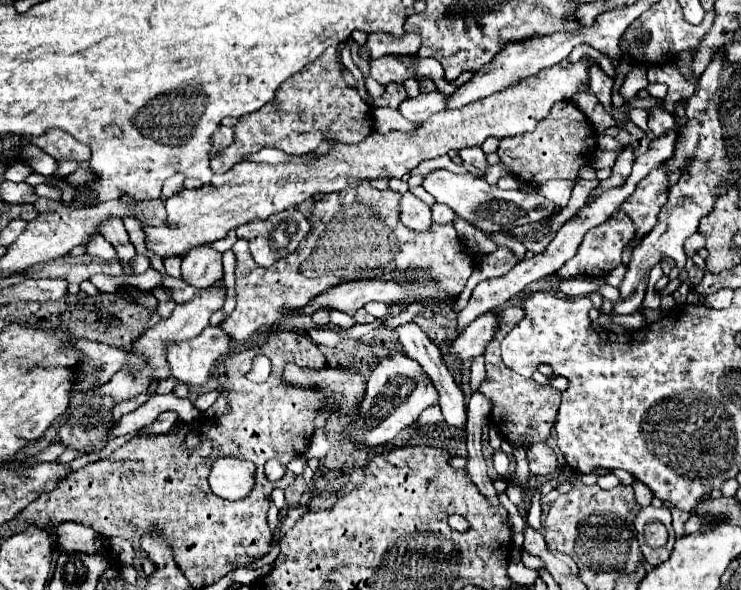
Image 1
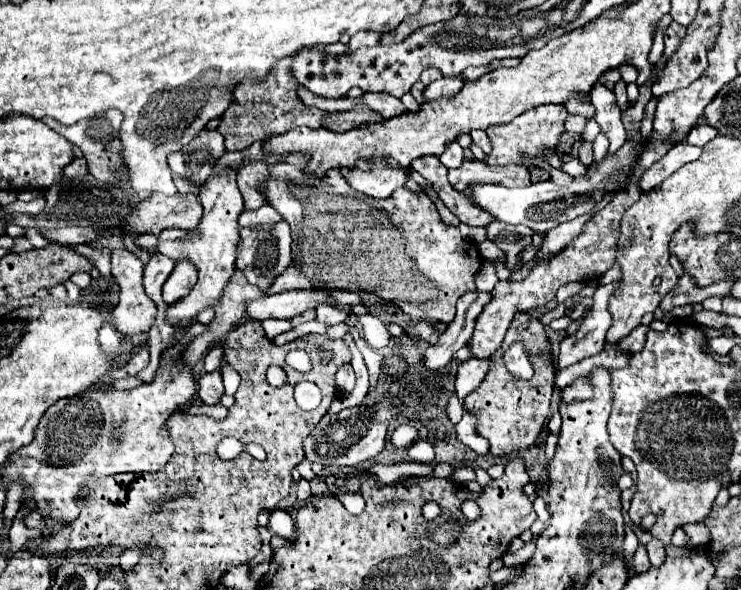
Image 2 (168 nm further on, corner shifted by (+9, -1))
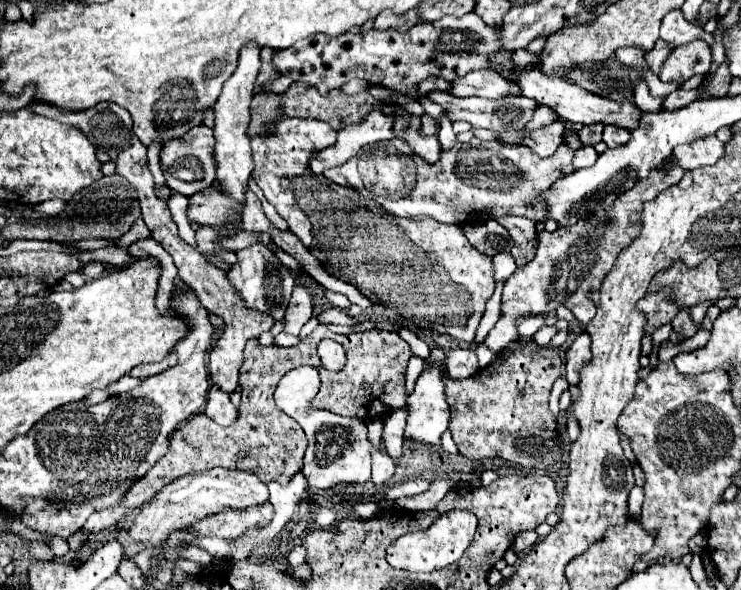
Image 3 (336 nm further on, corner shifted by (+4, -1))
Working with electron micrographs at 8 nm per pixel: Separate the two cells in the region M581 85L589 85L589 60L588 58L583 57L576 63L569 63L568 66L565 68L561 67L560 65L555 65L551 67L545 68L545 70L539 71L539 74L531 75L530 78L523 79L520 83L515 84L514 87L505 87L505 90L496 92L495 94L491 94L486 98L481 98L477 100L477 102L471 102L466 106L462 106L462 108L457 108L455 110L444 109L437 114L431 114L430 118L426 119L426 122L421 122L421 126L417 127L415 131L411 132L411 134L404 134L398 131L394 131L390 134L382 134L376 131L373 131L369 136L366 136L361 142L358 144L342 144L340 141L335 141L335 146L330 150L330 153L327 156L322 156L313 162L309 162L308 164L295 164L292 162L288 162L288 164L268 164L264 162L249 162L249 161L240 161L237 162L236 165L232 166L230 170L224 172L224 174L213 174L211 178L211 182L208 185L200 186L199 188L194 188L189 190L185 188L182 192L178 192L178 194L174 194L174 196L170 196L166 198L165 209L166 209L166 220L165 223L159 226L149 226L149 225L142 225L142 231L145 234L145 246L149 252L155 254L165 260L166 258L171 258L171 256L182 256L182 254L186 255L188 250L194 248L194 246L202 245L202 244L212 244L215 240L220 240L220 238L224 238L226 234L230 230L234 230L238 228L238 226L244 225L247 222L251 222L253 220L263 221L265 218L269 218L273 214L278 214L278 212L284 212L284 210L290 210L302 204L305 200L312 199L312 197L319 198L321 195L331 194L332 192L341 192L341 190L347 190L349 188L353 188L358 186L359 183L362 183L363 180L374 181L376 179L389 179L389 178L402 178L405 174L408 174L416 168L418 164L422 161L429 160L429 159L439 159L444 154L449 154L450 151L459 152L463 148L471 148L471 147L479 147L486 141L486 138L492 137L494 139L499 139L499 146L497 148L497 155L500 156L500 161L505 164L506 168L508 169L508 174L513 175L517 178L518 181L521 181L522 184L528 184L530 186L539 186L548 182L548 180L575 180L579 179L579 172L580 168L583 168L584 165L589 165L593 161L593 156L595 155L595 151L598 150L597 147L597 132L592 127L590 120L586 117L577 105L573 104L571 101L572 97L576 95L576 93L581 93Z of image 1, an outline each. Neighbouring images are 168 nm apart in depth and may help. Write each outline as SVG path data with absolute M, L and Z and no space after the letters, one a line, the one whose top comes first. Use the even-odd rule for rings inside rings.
M583 57L576 63L569 63L565 68L555 65L539 71L539 74L531 75L530 78L523 79L514 87L505 87L505 90L491 94L486 98L481 98L477 102L471 102L462 108L455 110L444 109L437 114L431 114L426 122L421 122L411 134L404 134L394 131L390 134L382 134L373 131L358 144L342 144L335 141L335 146L327 156L322 156L308 164L268 164L264 162L240 161L232 166L224 174L213 174L208 185L200 186L189 190L185 188L182 192L166 198L166 220L159 226L142 225L145 234L145 246L149 252L165 260L171 256L186 255L188 250L194 246L202 244L212 244L215 240L224 238L230 230L238 228L253 220L263 221L273 214L290 210L302 204L305 200L312 197L319 198L321 195L341 192L358 186L363 180L374 181L376 179L402 178L416 168L422 161L429 159L439 159L450 151L459 152L463 148L479 147L486 141L486 138L494 139L508 138L531 132L535 130L538 122L548 116L553 105L561 101L571 101L576 93L581 93L581 85L589 85L589 60Z
M572 101L553 105L548 116L535 126L535 130L499 139L497 155L505 164L508 174L522 184L539 186L548 180L579 179L580 168L593 161L597 147L597 132L590 120Z

